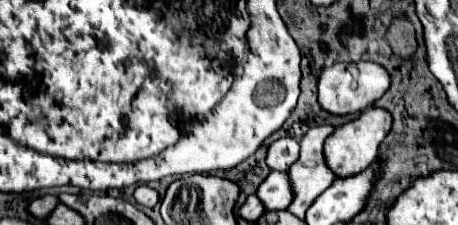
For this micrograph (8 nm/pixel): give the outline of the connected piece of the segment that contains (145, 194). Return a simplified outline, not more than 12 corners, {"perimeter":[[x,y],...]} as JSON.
{"perimeter":[[147,185],[135,189],[135,201],[155,207],[159,193]]}

